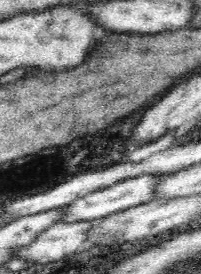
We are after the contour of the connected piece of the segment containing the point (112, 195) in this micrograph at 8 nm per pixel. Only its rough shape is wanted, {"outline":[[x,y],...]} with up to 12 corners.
{"outline":[[146,174],[63,206],[63,222],[92,221],[147,204],[159,176]]}

